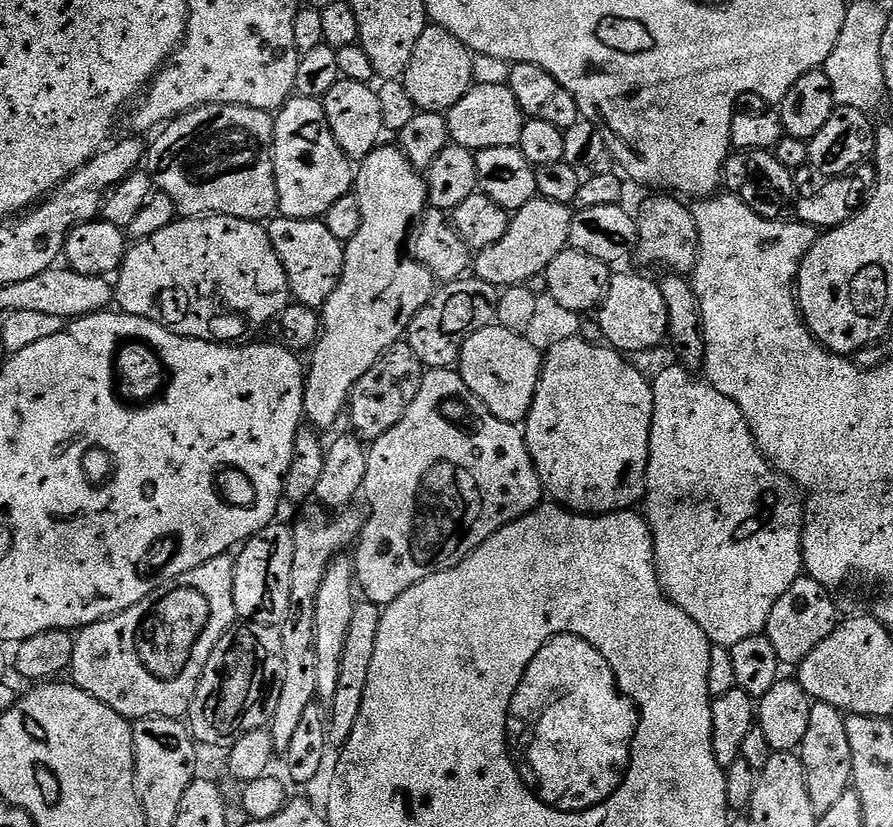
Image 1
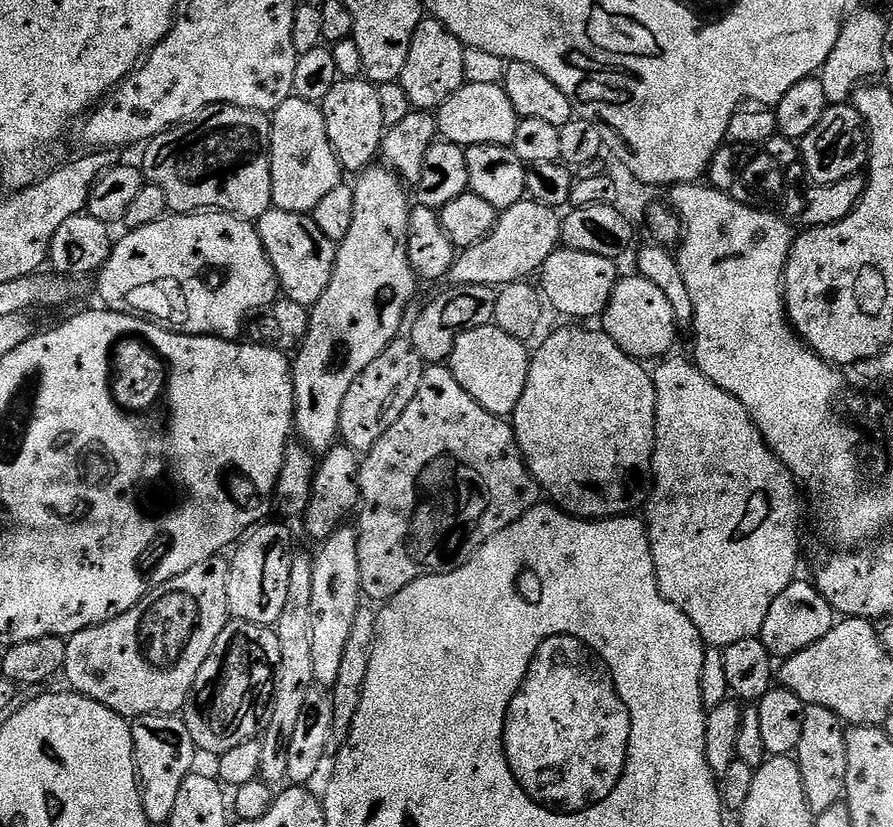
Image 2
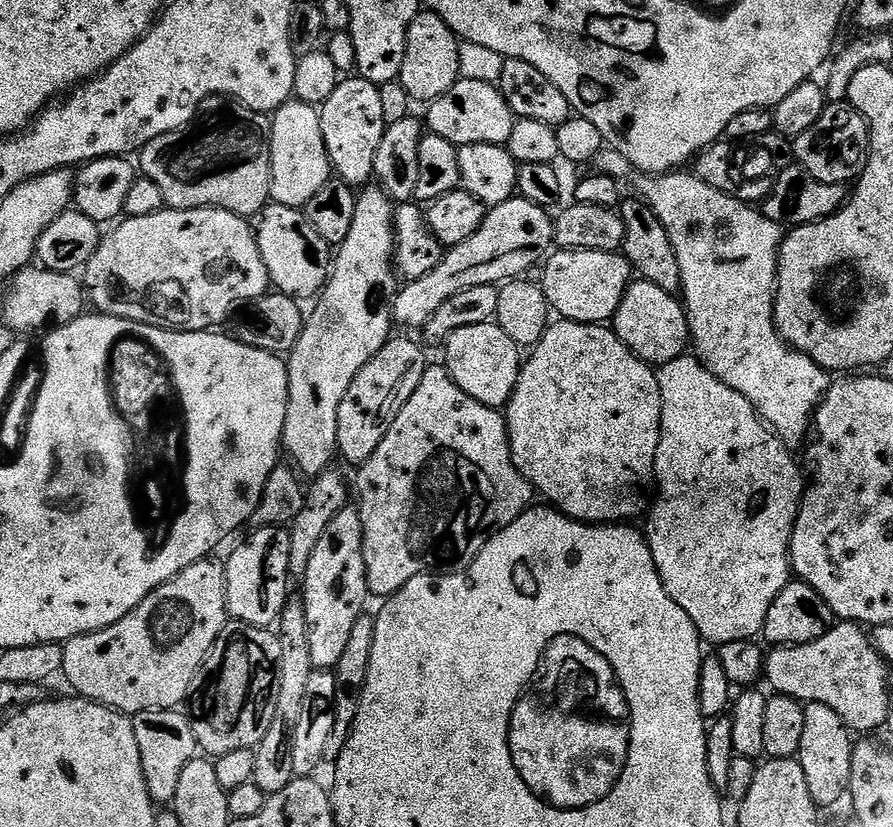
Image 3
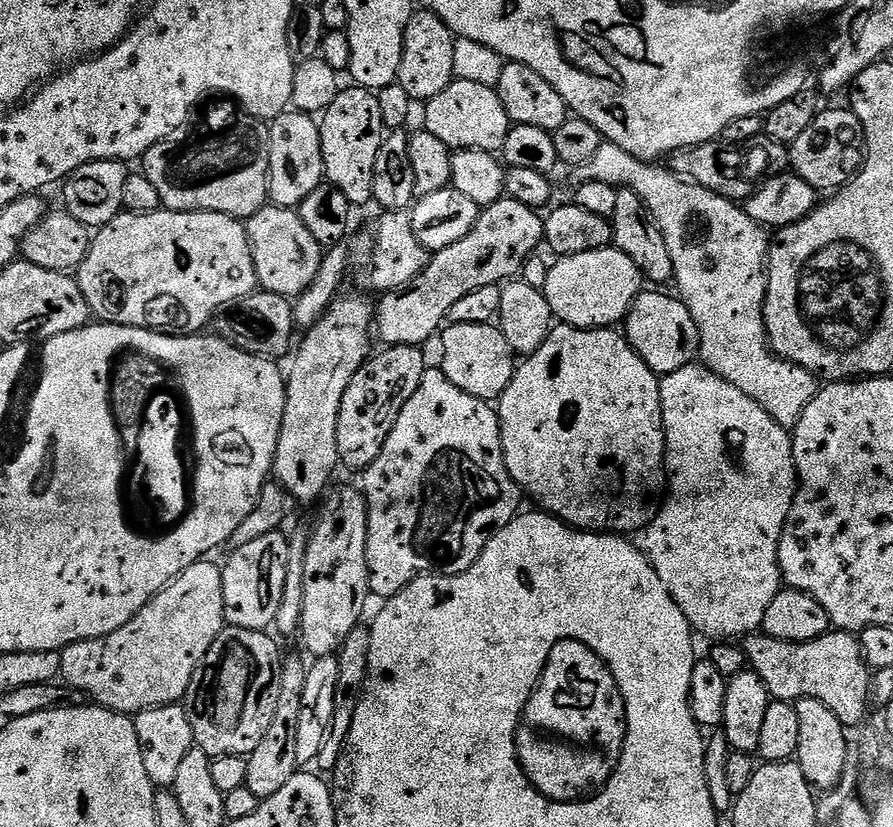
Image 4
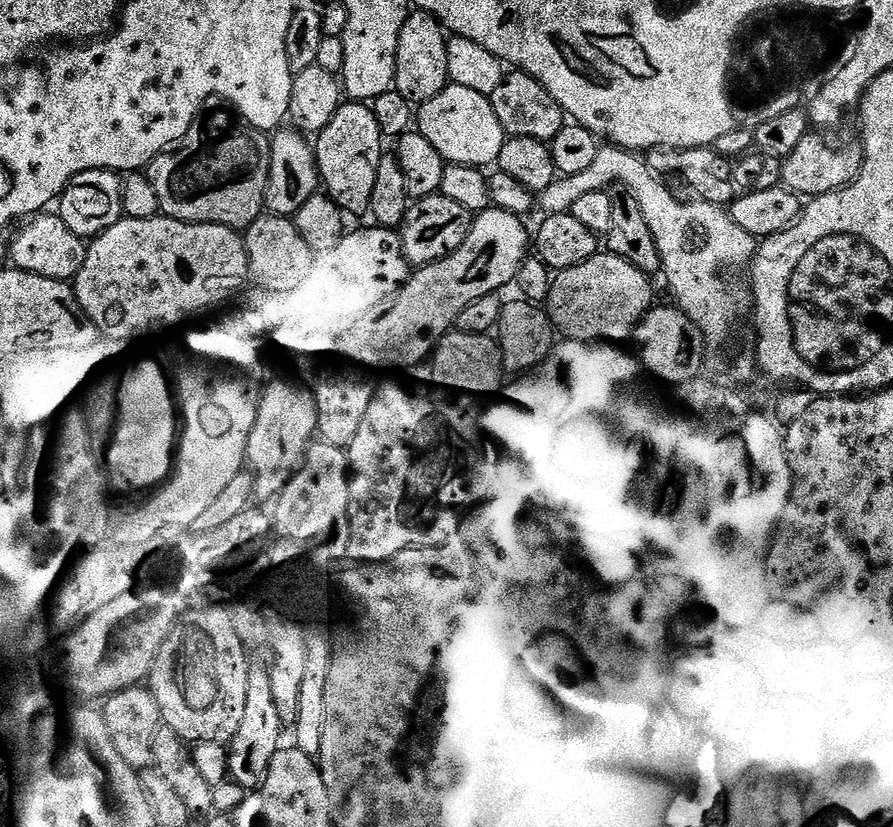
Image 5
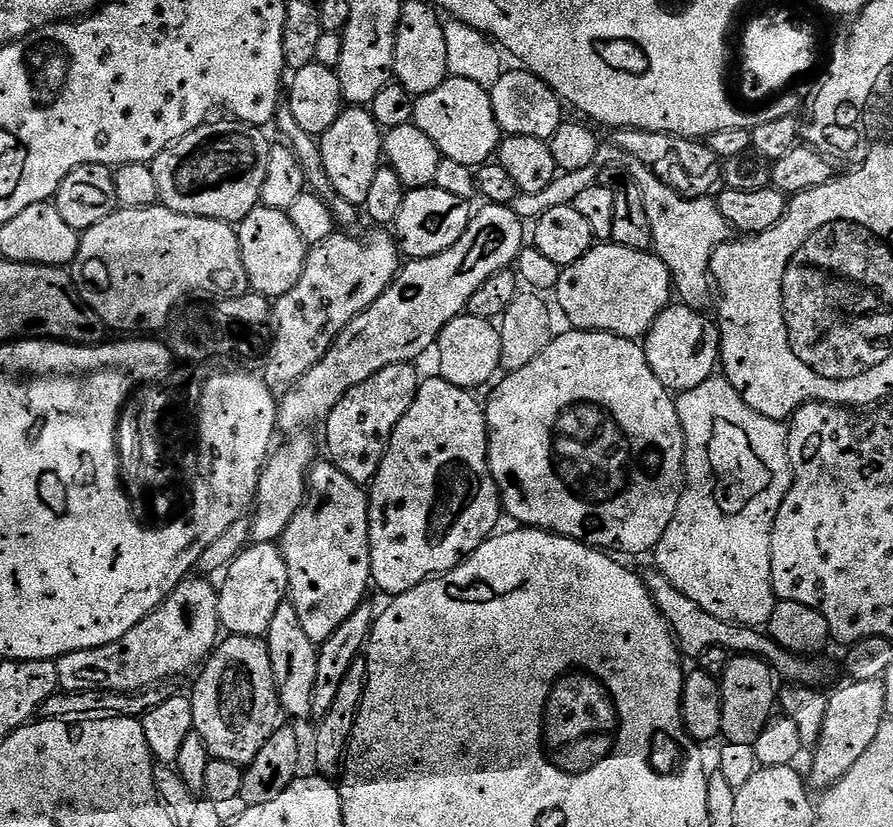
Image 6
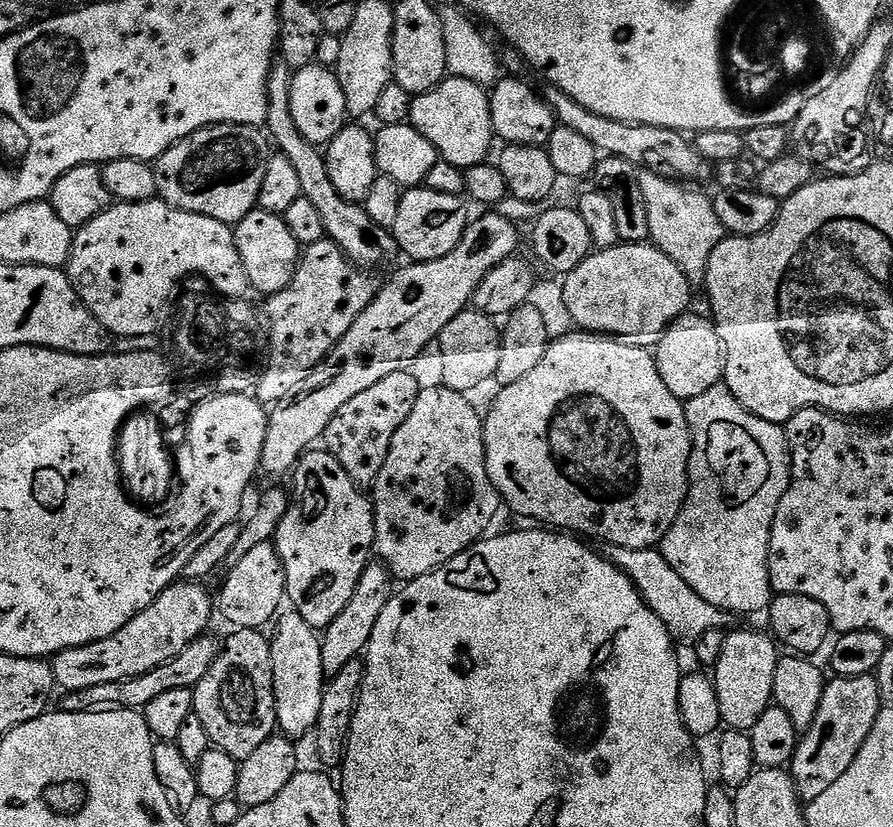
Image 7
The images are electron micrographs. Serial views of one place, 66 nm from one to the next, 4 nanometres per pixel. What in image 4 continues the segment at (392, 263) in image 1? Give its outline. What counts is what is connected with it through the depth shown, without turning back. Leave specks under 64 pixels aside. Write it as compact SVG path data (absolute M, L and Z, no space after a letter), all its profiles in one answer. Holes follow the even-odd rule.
M366 297L357 300L333 300L331 306L320 315L320 319L307 329L304 341L295 349L291 357L292 369L286 372L286 406L284 407L284 421L276 447L276 460L272 464L275 483L280 484L292 495L293 501L312 504L324 492L328 479L332 476L332 467L340 464L338 442L336 441L336 427L338 426L338 410L342 402L342 394L346 394L346 386L354 378L364 361L370 355L368 349L368 332L374 328L374 304Z

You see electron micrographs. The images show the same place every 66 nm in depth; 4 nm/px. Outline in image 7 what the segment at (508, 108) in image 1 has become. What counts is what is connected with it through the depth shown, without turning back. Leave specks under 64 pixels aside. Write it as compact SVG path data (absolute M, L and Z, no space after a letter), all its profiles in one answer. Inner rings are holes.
M445 78L434 90L424 92L412 101L410 123L430 142L434 142L440 158L465 170L489 159L494 133L490 118L489 93L466 78Z

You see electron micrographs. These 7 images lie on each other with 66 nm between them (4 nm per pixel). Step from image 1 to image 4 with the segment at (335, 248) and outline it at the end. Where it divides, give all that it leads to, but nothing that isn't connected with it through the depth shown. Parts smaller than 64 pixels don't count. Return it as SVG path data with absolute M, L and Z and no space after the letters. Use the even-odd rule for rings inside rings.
M265 206L248 219L246 227L257 285L265 292L289 298L301 296L314 282L326 252L316 241L314 234L306 230L306 222L302 222L299 211Z

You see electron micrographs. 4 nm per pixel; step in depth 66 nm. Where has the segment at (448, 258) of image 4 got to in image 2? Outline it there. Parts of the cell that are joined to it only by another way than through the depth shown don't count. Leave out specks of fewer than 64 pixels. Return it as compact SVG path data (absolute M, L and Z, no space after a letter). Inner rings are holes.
M525 198L514 206L503 209L497 215L494 230L482 242L463 249L456 257L450 273L453 285L486 284L503 286L529 279L528 275L539 273L546 258L555 252L560 239L561 217L546 205Z

